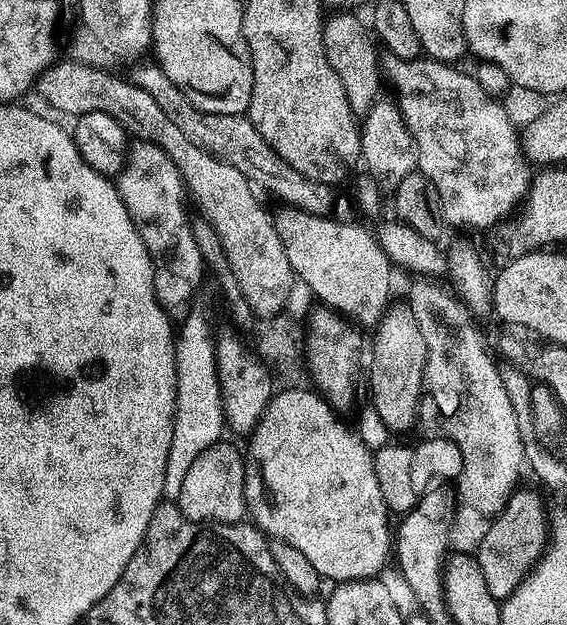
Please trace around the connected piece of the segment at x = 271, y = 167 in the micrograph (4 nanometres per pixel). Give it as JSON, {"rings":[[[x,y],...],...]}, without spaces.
{"rings":[[[148,61],[127,71],[129,81],[143,88],[143,92],[155,99],[155,104],[159,104],[159,108],[163,108],[163,112],[167,112],[167,116],[171,116],[175,124],[179,124],[179,129],[186,134],[187,140],[191,140],[191,144],[199,144],[199,148],[203,148],[211,156],[231,164],[231,168],[239,168],[239,172],[243,172],[243,176],[247,176],[254,187],[262,191],[270,190],[286,206],[294,206],[315,216],[334,213],[333,205],[337,202],[338,191],[322,182],[312,182],[307,176],[295,172],[295,168],[291,168],[291,164],[280,158],[275,148],[271,148],[271,144],[267,144],[267,140],[259,136],[249,117],[245,114],[203,112],[195,104],[191,104],[191,100],[187,100],[184,92],[167,77],[167,72],[163,72],[156,61]]]}

